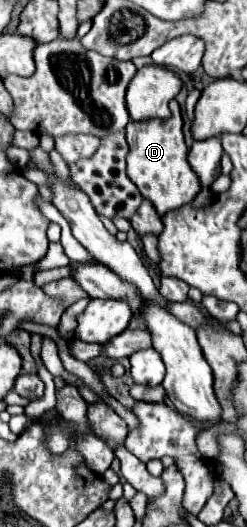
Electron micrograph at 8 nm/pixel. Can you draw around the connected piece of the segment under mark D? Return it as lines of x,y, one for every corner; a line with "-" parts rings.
176,100
170,102
170,110
172,110
172,118
168,120
150,118
150,120
140,120
140,122
130,122
126,126
126,140
130,146
130,152
126,156
128,178
138,186
140,194
154,204
160,216
184,204
190,204
194,196
202,190
200,178
196,176
196,172
190,170
188,158
186,158
188,148
184,142
182,116
180,116
180,106

